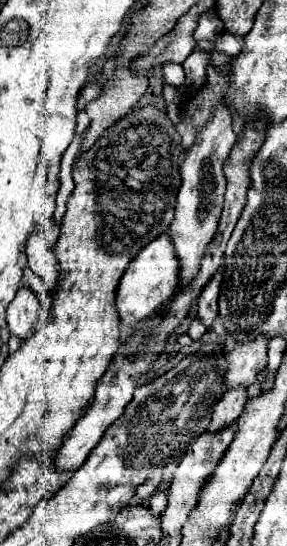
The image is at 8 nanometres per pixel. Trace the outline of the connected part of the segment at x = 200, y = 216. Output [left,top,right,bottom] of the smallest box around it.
[169,106,237,288]

